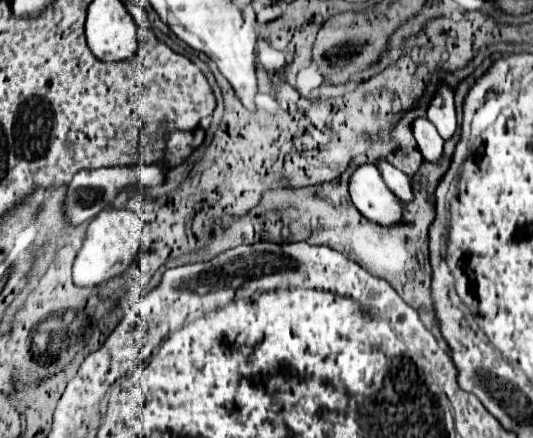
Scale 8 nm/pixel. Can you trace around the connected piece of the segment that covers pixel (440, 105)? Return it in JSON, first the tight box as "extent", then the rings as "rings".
{"extent":[428,86,458,140],"rings":[[[440,86],[436,98],[430,102],[428,120],[436,126],[444,140],[450,140],[458,132],[456,110],[454,110],[454,96],[448,86]]]}

